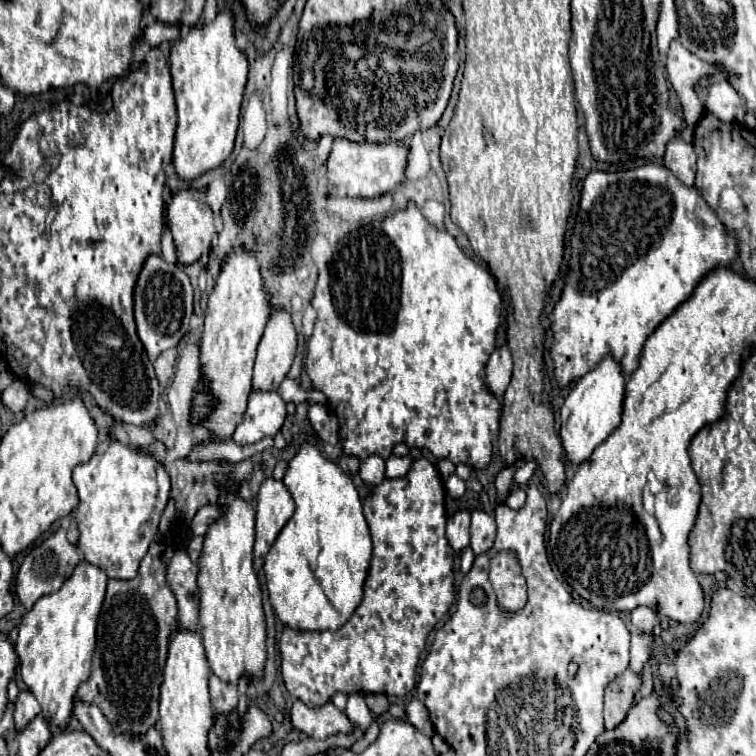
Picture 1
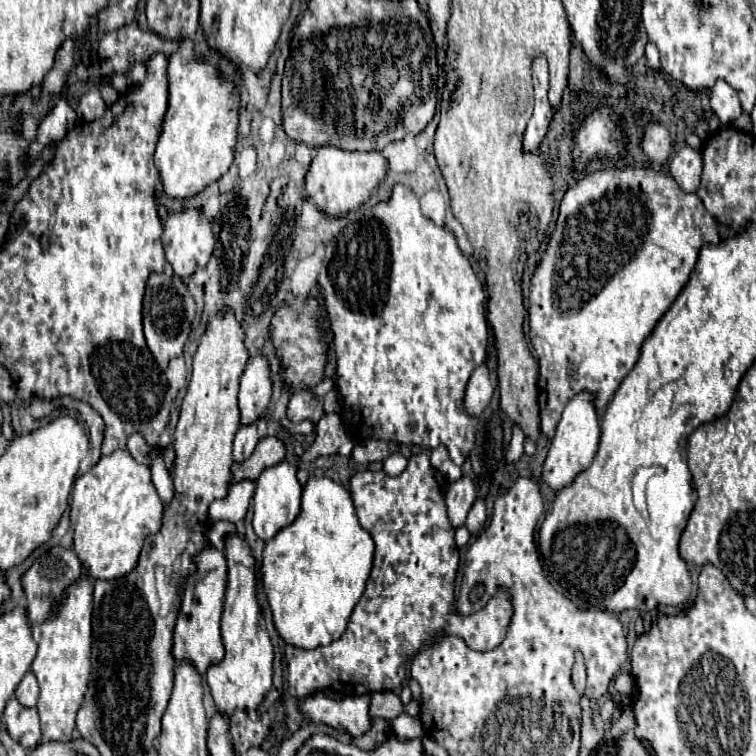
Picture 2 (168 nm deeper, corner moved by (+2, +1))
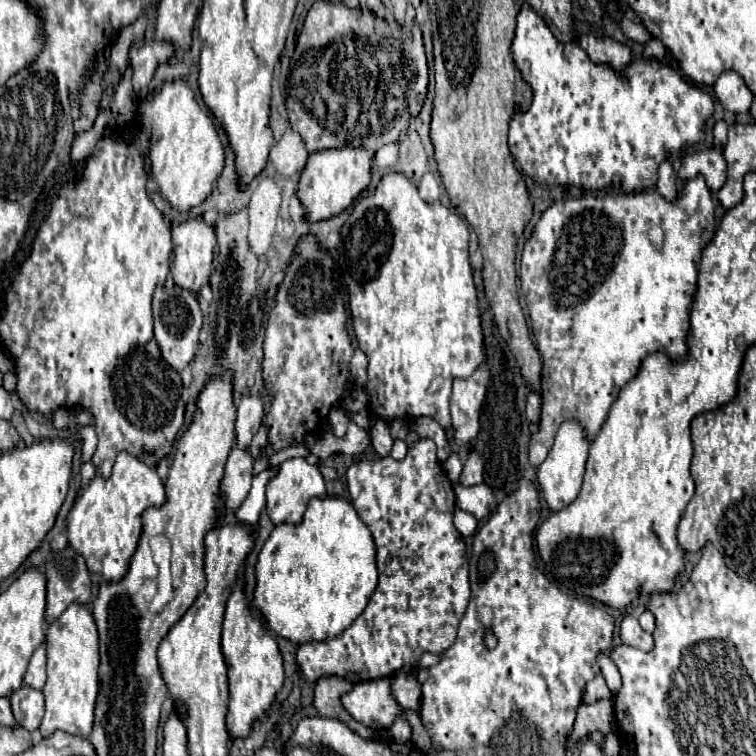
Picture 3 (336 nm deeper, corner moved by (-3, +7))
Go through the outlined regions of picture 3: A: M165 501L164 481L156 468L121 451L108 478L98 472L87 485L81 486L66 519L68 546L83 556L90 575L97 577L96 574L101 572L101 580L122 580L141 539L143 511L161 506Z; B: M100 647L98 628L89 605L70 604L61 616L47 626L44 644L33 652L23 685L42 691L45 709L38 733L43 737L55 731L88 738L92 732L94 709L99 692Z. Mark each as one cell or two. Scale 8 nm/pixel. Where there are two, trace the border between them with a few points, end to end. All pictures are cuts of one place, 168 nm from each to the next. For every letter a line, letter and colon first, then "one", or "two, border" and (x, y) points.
A: one
B: two, border (44, 644), (46, 678), (42, 690)

